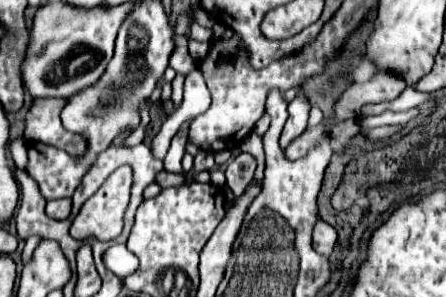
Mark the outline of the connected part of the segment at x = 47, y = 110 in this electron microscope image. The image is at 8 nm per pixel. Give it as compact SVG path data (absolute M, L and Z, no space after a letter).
M34 99L32 107L26 113L26 141L42 141L62 149L62 125L60 111L64 107L64 99Z

